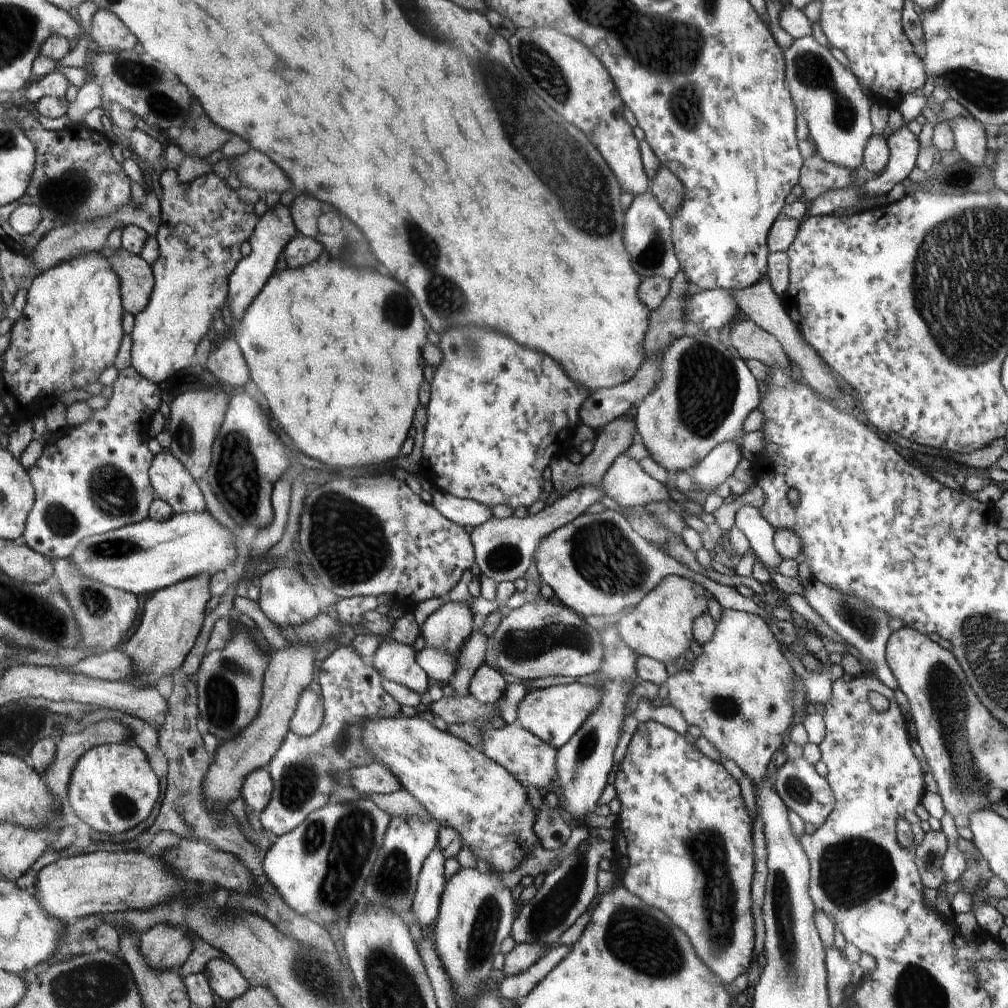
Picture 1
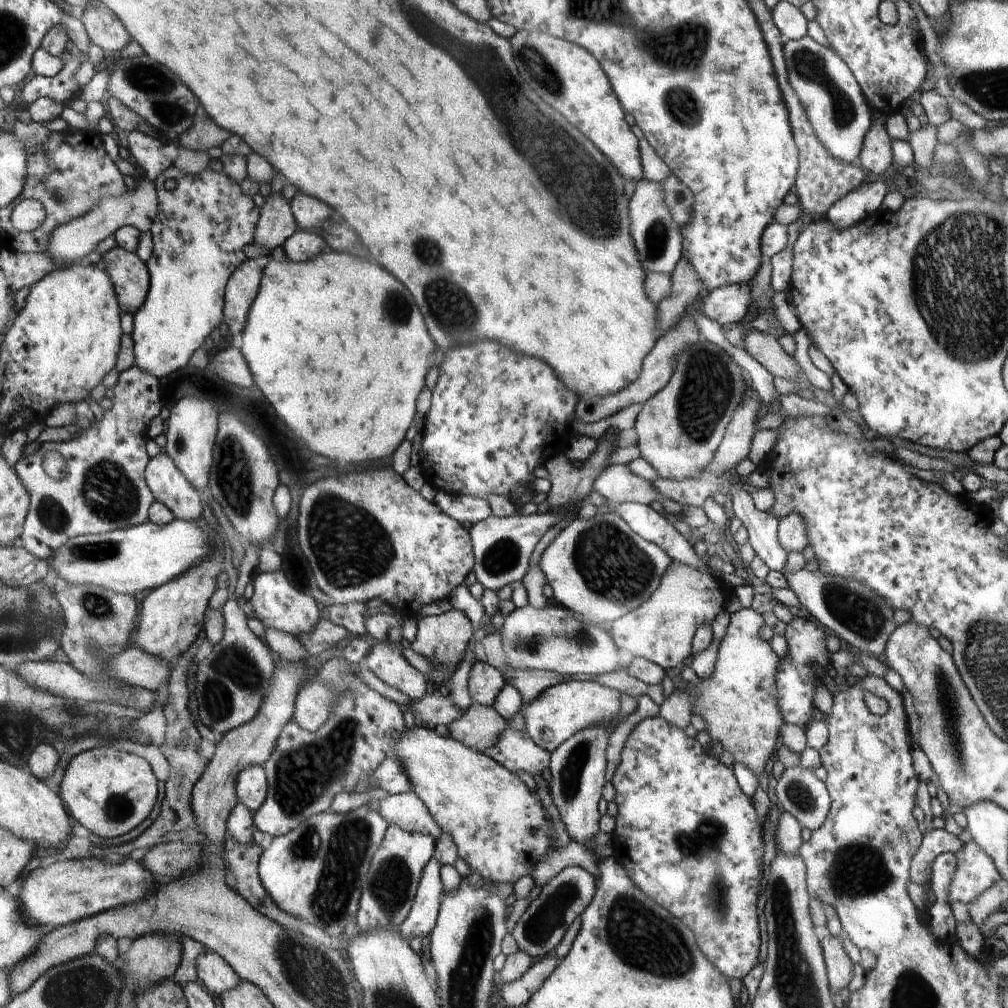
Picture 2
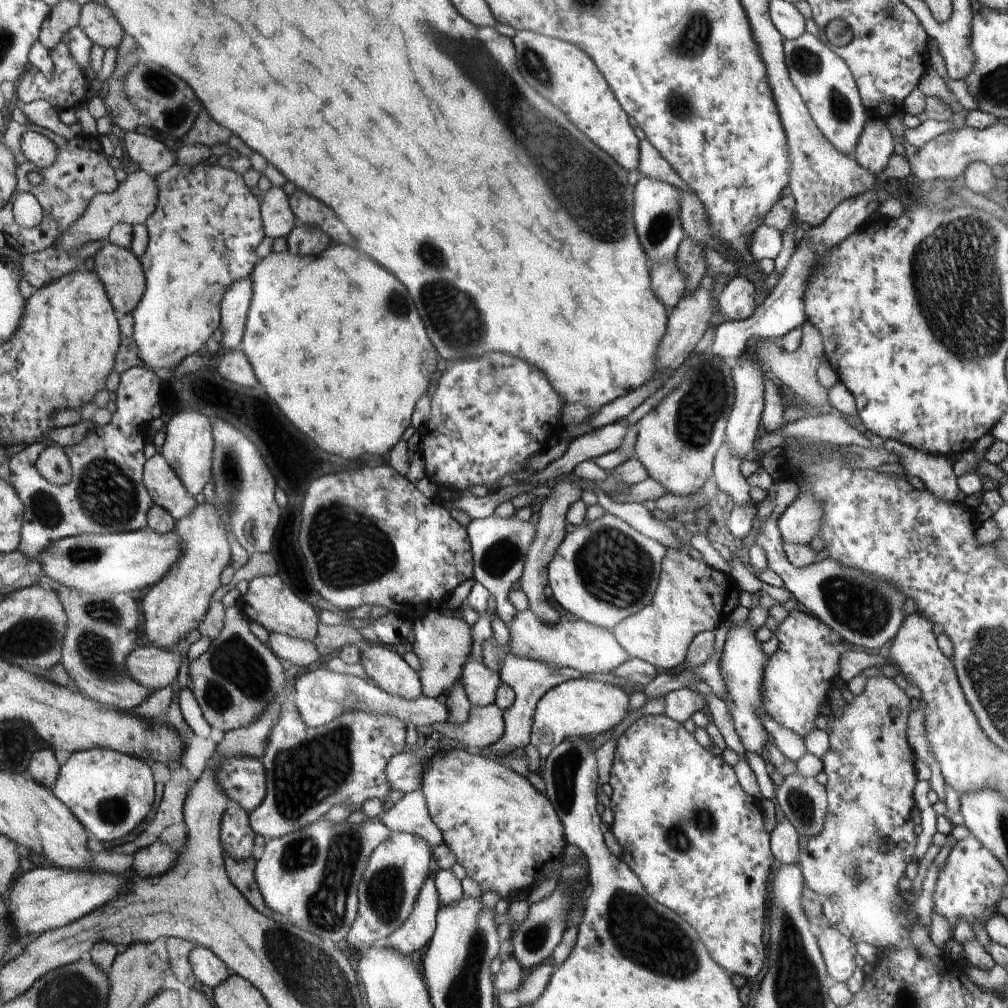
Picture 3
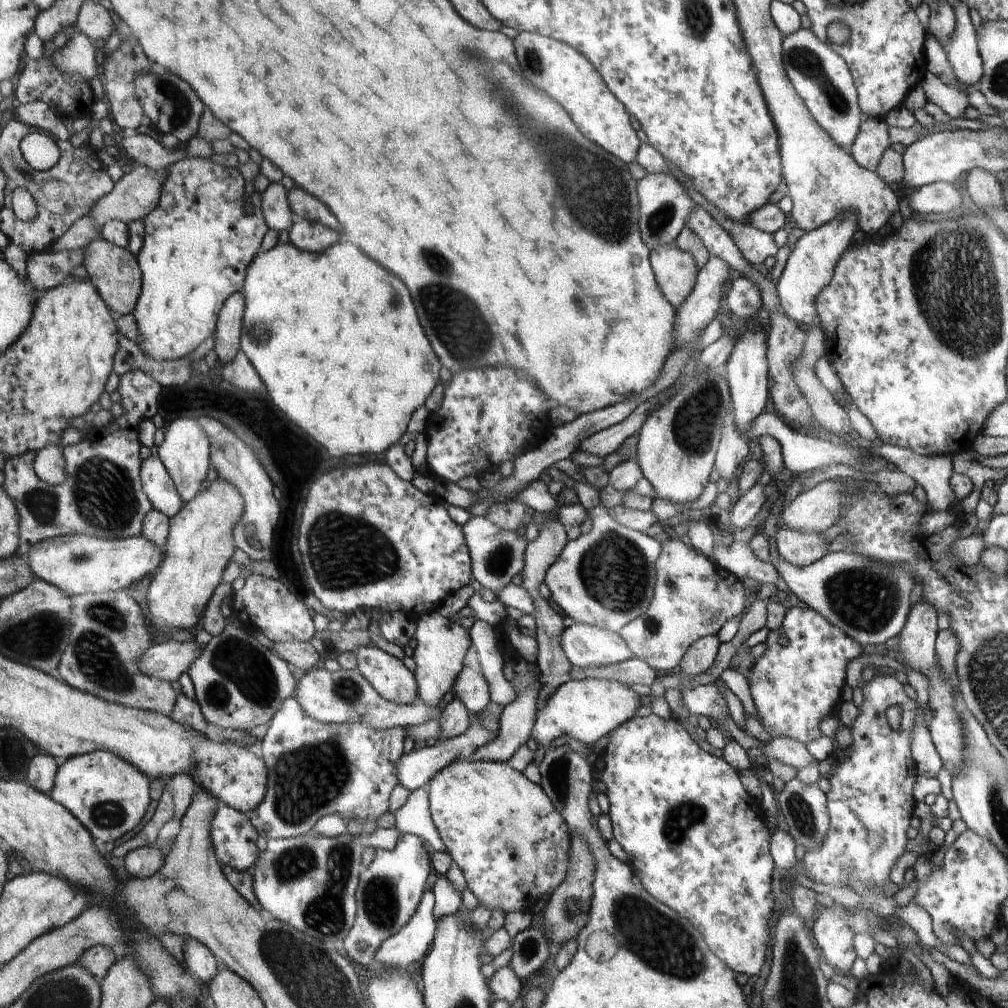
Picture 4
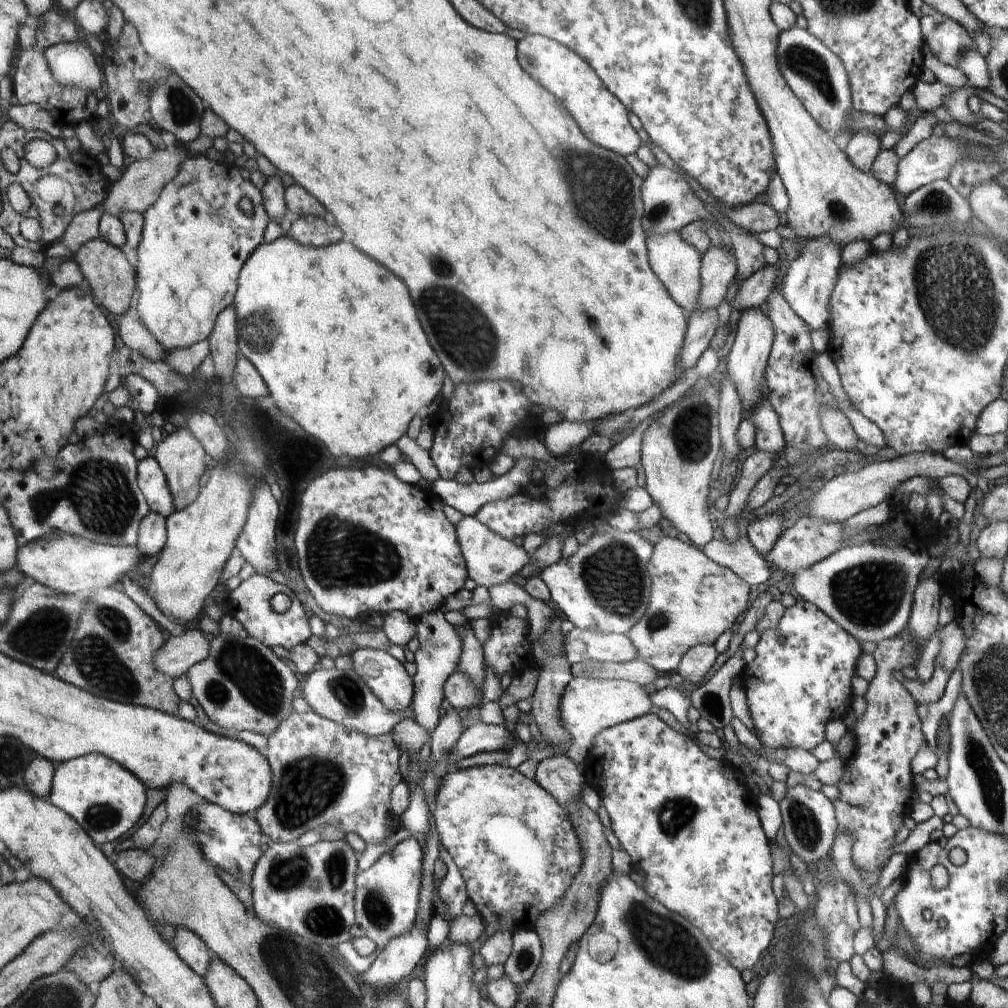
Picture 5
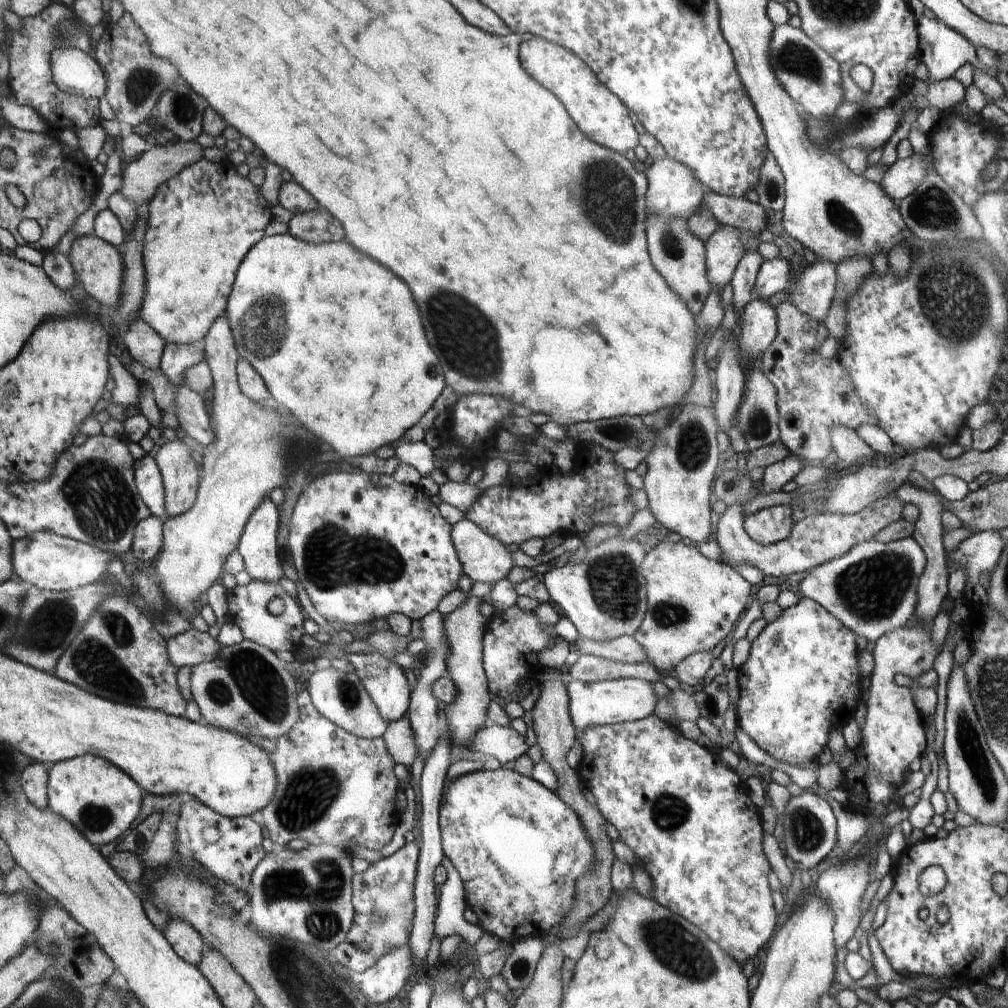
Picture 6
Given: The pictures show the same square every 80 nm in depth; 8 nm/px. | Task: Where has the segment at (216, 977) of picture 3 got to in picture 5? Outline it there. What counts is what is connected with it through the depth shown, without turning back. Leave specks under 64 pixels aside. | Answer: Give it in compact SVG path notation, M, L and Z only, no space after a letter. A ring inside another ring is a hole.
M175 928L175 936L171 938L170 945L192 970L201 977L210 968L212 954L207 943L188 929Z

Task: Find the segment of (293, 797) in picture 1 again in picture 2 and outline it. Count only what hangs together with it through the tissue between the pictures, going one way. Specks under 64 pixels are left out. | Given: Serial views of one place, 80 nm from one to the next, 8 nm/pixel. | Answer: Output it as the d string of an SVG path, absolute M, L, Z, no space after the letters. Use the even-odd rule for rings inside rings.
M334 658L319 668L318 676L326 679L335 688L335 702L327 721L314 732L302 728L294 720L286 723L278 735L276 746L263 769L266 774L267 798L262 808L256 811L256 828L263 834L279 837L290 833L304 821L330 810L334 796L339 792L368 792L379 786L376 770L395 750L395 737L400 737L406 729L403 712L398 703L371 690L353 672L344 658Z

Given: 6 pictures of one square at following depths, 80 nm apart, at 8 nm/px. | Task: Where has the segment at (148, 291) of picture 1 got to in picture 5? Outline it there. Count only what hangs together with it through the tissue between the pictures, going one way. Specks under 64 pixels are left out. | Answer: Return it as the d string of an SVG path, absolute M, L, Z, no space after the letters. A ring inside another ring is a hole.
M100 237L84 244L73 256L88 279L99 304L104 305L114 314L123 315L131 312L129 304L134 286L138 284L138 272L132 266L126 249Z

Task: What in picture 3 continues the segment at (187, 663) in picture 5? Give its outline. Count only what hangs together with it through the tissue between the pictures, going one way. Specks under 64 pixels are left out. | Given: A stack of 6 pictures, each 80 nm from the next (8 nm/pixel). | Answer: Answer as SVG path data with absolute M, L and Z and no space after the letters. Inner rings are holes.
M136 647L128 657L128 672L136 682L158 690L177 680L181 660L172 648Z

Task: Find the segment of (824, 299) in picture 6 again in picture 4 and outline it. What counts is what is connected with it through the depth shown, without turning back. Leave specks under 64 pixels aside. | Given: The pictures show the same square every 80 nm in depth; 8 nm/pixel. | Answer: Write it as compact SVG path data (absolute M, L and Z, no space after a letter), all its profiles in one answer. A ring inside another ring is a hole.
M852 213L836 214L832 222L824 225L820 229L811 230L802 236L794 249L791 250L787 259L785 268L776 284L777 295L780 299L781 311L786 313L790 318L793 318L797 323L806 324L806 326L821 328L821 318L815 307L816 297L820 292L827 288L834 276L835 266L841 260L842 255L851 244L852 235L857 230L857 219Z

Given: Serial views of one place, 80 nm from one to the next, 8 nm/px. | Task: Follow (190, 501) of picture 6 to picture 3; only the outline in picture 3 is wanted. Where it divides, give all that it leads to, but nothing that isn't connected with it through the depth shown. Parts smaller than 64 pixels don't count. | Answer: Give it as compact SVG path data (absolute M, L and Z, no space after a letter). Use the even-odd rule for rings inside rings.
M192 409L173 415L166 425L165 442L160 450L170 466L176 470L176 474L184 482L188 492L196 498L196 502L203 503L205 498L202 490L212 476L210 466L214 466L214 438L211 419Z

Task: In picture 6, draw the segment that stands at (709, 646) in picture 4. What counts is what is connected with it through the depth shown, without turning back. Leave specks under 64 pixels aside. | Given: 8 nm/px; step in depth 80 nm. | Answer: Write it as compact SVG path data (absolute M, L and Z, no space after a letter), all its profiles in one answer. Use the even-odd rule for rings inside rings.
M710 652L692 653L675 666L676 676L683 687L695 690L708 681L715 665Z

